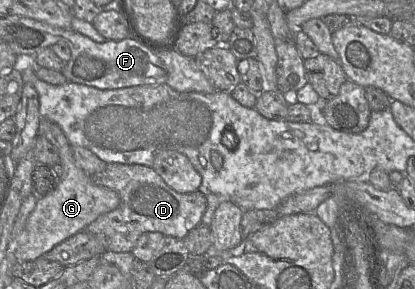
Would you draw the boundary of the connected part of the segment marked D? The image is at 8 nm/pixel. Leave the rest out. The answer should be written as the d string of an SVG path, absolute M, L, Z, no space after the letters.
M107 163L103 171L89 176L95 184L116 191L120 197L120 204L116 209L101 214L85 229L97 236L104 236L107 241L107 251L131 252L145 232L160 232L164 236L183 240L190 230L201 223L207 207L206 195L203 192L178 193L170 188L152 167L140 164Z

